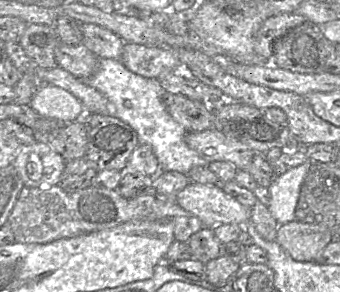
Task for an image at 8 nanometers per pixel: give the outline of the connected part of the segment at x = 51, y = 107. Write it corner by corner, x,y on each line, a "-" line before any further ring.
40,84
30,106
38,114
61,123
71,123
85,115
83,105
72,93
49,84

